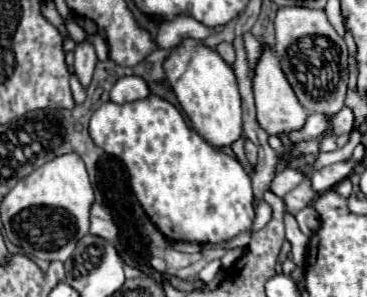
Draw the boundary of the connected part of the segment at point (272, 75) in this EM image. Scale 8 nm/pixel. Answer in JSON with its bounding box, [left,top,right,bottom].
[253,47,307,135]

